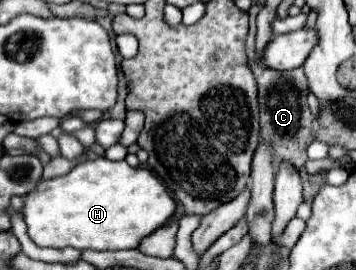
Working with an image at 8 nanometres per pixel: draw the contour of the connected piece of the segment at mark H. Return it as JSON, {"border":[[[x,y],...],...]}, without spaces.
{"border":[[[107,158],[87,160],[77,164],[65,176],[41,180],[35,190],[31,190],[21,208],[21,218],[27,224],[27,232],[37,246],[45,248],[77,248],[77,250],[125,250],[137,248],[141,238],[157,230],[171,218],[175,212],[175,202],[167,194],[165,186],[155,178],[155,174],[147,168],[131,168],[125,160],[111,162]]]}

